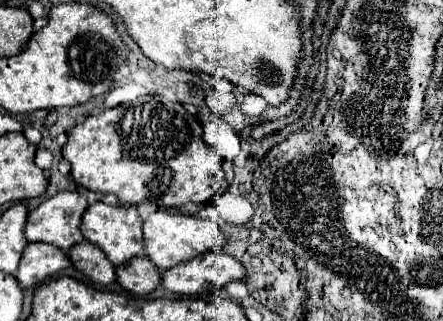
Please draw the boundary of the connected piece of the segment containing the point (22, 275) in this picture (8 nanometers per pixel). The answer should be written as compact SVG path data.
M28 243L22 251L22 259L16 271L18 285L22 289L42 283L46 277L52 277L60 269L66 269L70 259L64 251L50 243Z

